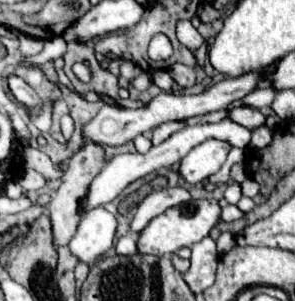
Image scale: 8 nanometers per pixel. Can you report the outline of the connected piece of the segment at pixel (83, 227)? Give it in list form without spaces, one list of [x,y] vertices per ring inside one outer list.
[[[97,207],[95,211],[91,211],[91,215],[85,215],[79,221],[77,233],[69,243],[71,253],[79,261],[91,265],[99,261],[113,247],[115,231],[117,231],[117,219],[107,209]]]

